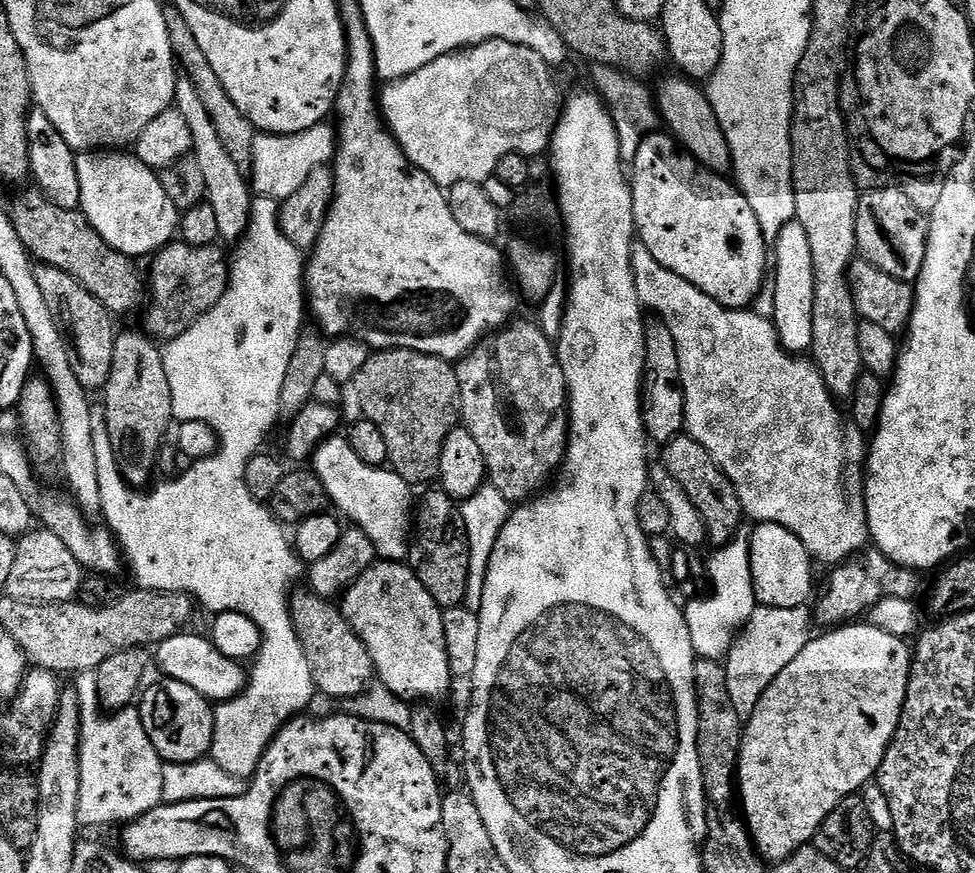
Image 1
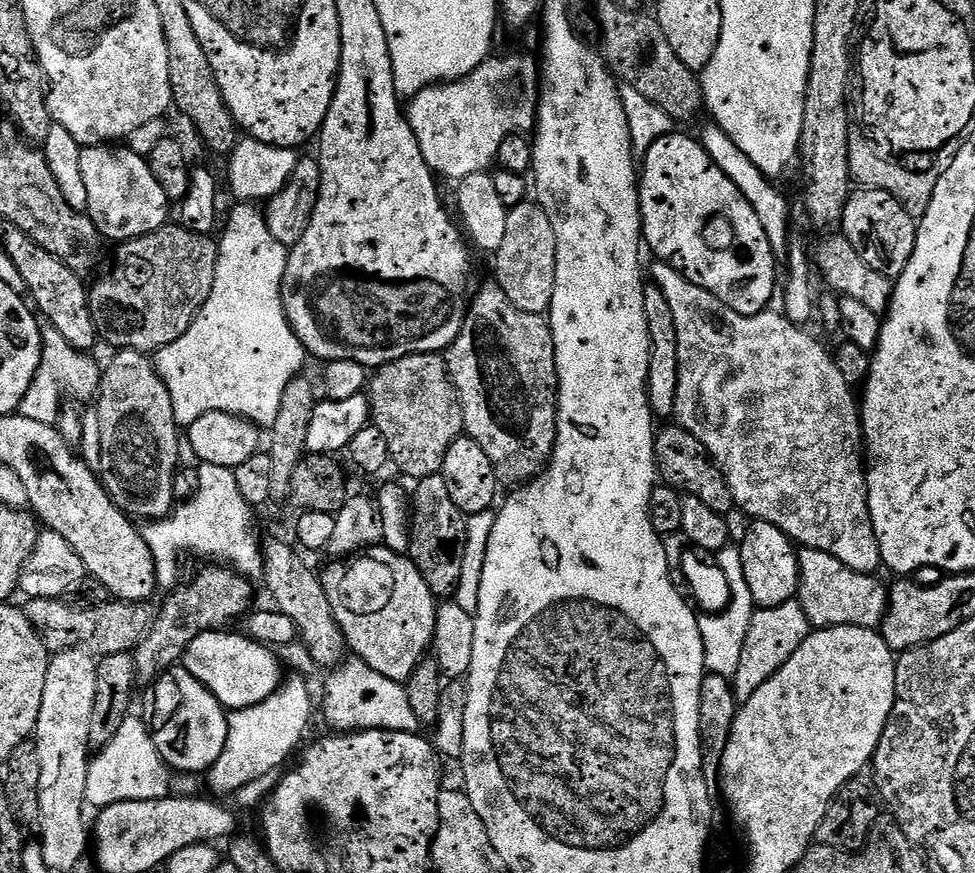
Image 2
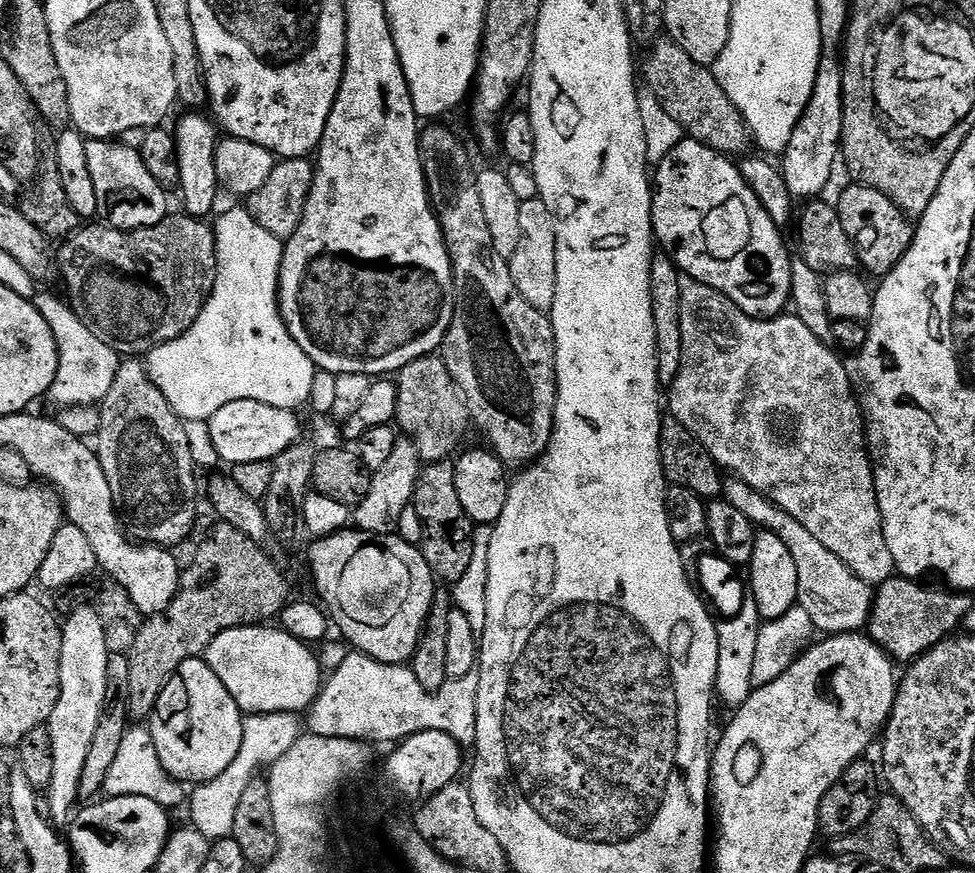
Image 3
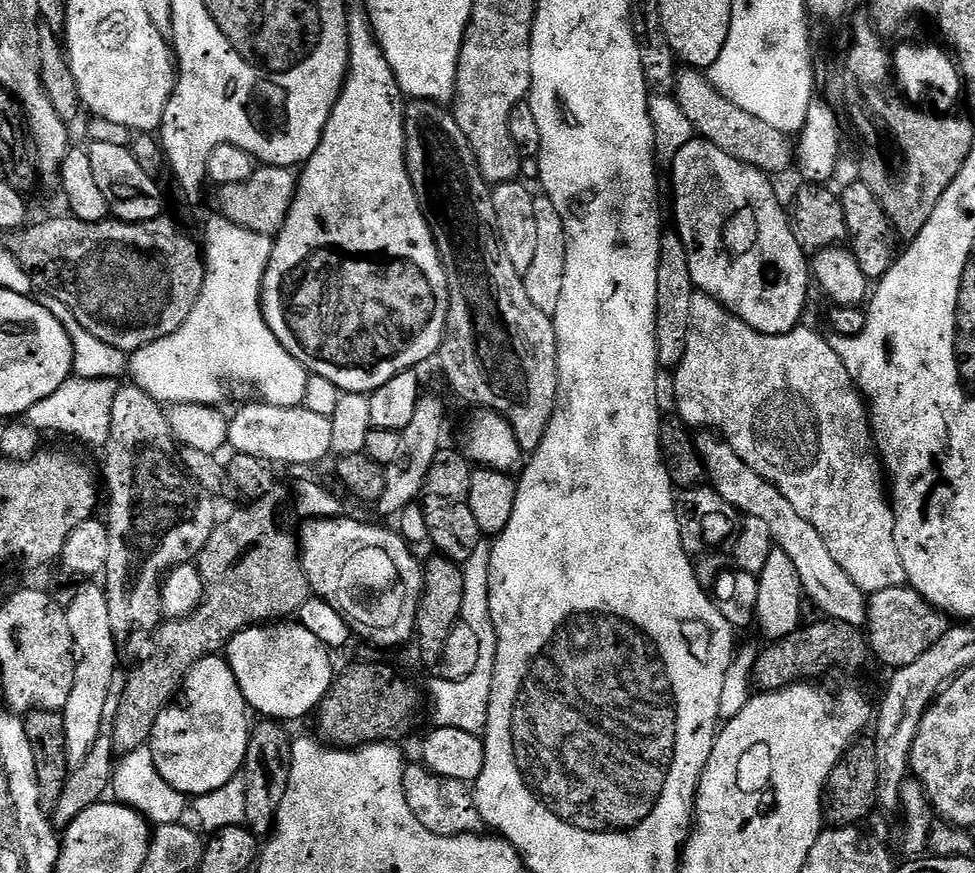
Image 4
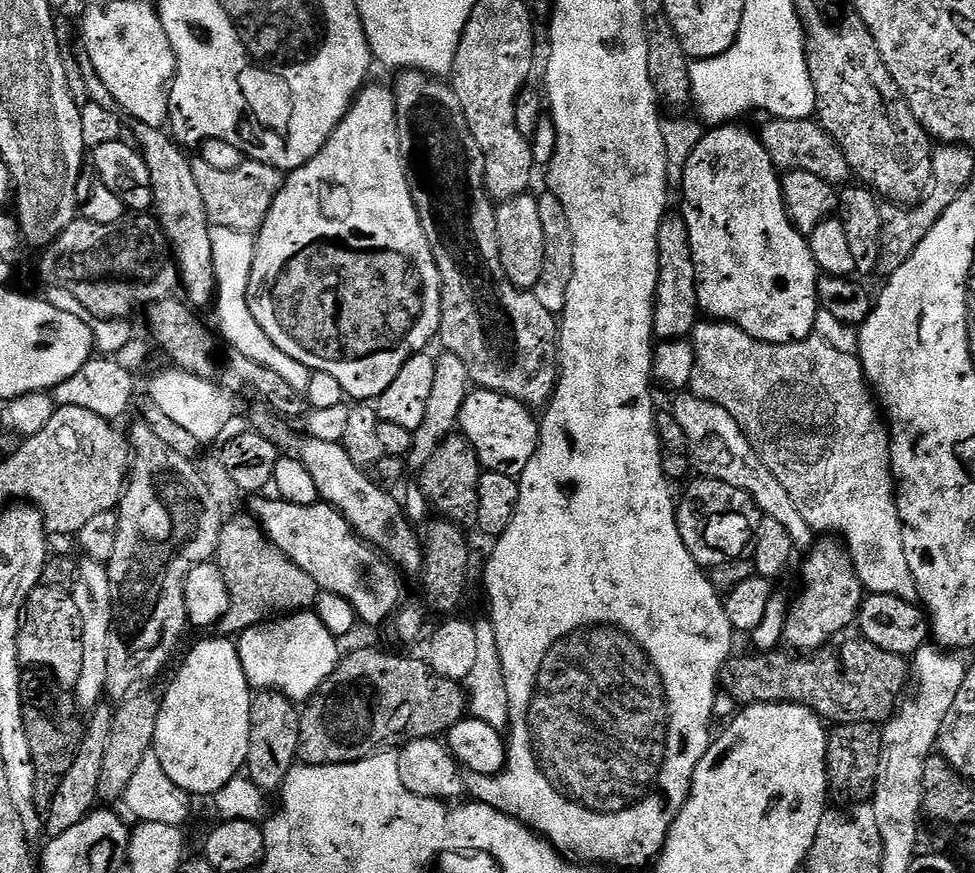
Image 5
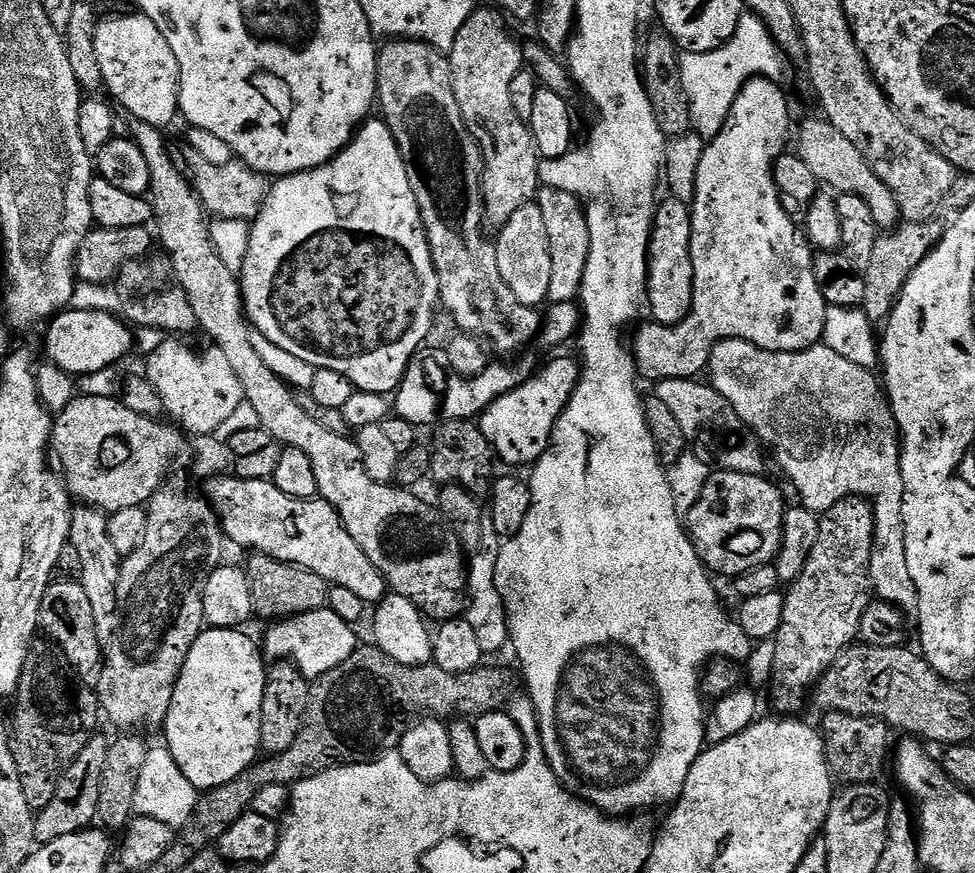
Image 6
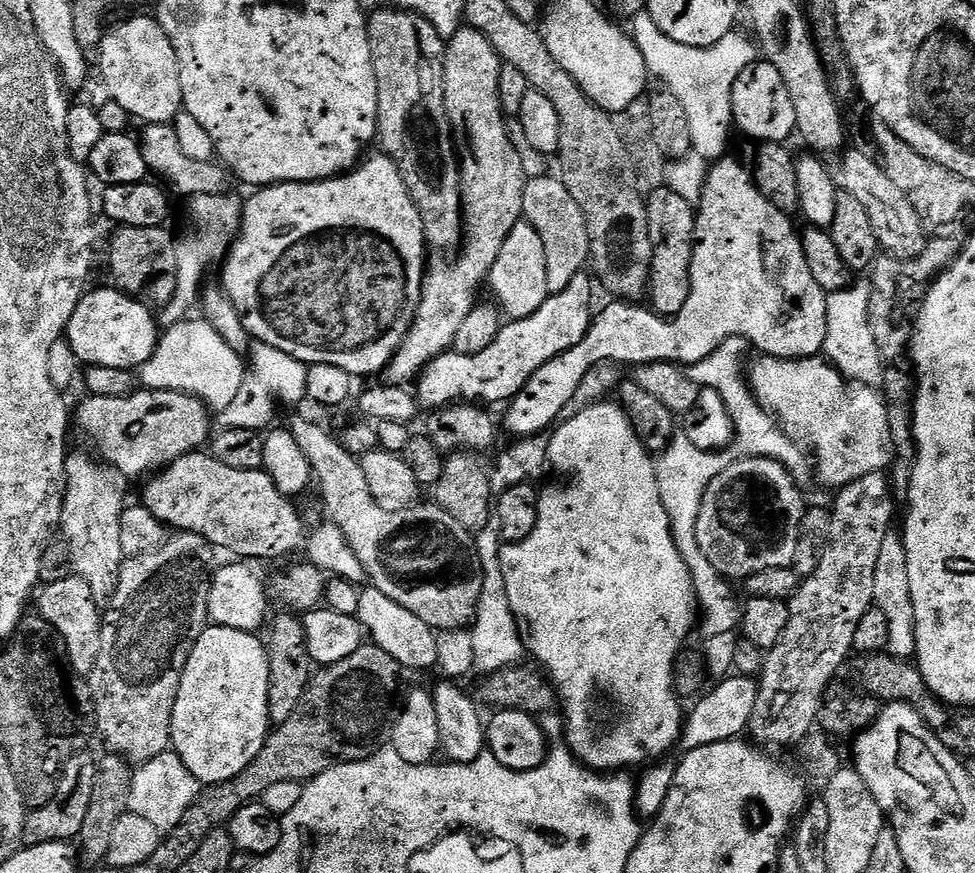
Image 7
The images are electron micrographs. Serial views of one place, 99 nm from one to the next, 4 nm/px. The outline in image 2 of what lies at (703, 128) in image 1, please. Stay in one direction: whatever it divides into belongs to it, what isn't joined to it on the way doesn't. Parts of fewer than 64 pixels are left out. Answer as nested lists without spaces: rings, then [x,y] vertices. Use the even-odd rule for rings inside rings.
[[[710,124],[703,134],[700,134],[700,141],[718,168],[738,186],[739,192],[750,202],[754,214],[758,216],[758,222],[762,225],[762,230],[766,231],[766,238],[770,241],[771,250],[776,256],[777,263],[787,263],[790,212],[785,196],[773,185],[775,183],[762,174],[754,162],[750,161],[750,158],[747,158],[746,154],[743,154],[738,146],[735,146],[733,140],[715,124]]]

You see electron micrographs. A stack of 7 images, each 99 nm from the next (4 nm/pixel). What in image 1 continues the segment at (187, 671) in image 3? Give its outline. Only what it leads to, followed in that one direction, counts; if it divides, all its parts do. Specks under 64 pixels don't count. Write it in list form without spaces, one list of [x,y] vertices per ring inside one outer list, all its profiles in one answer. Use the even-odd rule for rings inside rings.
[[[167,678],[161,679],[161,681],[161,684],[154,685],[148,693],[145,691],[143,693],[143,696],[145,695],[144,701],[142,701],[142,696],[138,704],[144,729],[154,746],[154,750],[158,750],[161,760],[169,764],[194,763],[196,760],[205,759],[211,750],[212,735],[214,734],[213,705],[205,700],[202,694],[198,694],[198,690],[194,690],[182,682]]]

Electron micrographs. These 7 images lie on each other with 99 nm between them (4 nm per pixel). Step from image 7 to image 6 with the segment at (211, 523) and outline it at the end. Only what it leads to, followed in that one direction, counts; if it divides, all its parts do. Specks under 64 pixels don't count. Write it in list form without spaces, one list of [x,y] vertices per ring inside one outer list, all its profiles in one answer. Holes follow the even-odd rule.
[[[221,474],[209,479],[206,486],[206,499],[212,505],[213,512],[219,521],[223,535],[228,536],[240,548],[252,548],[253,553],[261,556],[269,556],[275,560],[281,560],[283,564],[292,564],[295,568],[305,568],[318,578],[322,578],[334,588],[350,590],[366,606],[375,606],[384,599],[386,585],[382,574],[366,558],[358,544],[350,538],[350,534],[342,526],[334,506],[319,498],[303,500],[302,498],[290,498],[278,490],[278,486],[271,480],[243,480],[235,474]]]

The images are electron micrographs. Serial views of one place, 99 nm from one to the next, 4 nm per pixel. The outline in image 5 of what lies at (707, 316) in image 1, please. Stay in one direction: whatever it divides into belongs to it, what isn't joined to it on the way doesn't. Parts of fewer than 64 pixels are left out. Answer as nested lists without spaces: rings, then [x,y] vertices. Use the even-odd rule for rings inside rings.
[[[697,323],[690,333],[692,352],[696,355],[690,385],[691,395],[722,406],[730,414],[730,418],[734,418],[734,422],[738,422],[738,426],[754,446],[758,458],[762,458],[762,462],[766,462],[766,470],[770,470],[770,474],[774,474],[774,478],[778,478],[778,482],[782,482],[786,494],[790,494],[794,506],[798,506],[798,514],[802,514],[802,518],[806,518],[813,533],[839,534],[842,537],[848,550],[848,557],[852,559],[852,565],[865,593],[890,594],[911,604],[917,603],[920,598],[918,586],[914,582],[914,574],[910,574],[910,562],[906,562],[906,554],[904,553],[904,524],[900,520],[900,511],[896,505],[896,490],[892,474],[892,441],[885,417],[874,399],[874,393],[868,381],[864,379],[864,368],[860,364],[859,355],[834,350],[834,346],[830,346],[827,339],[816,339],[799,340],[793,344],[767,344],[761,340],[756,340],[750,334],[746,334],[736,324]]]

